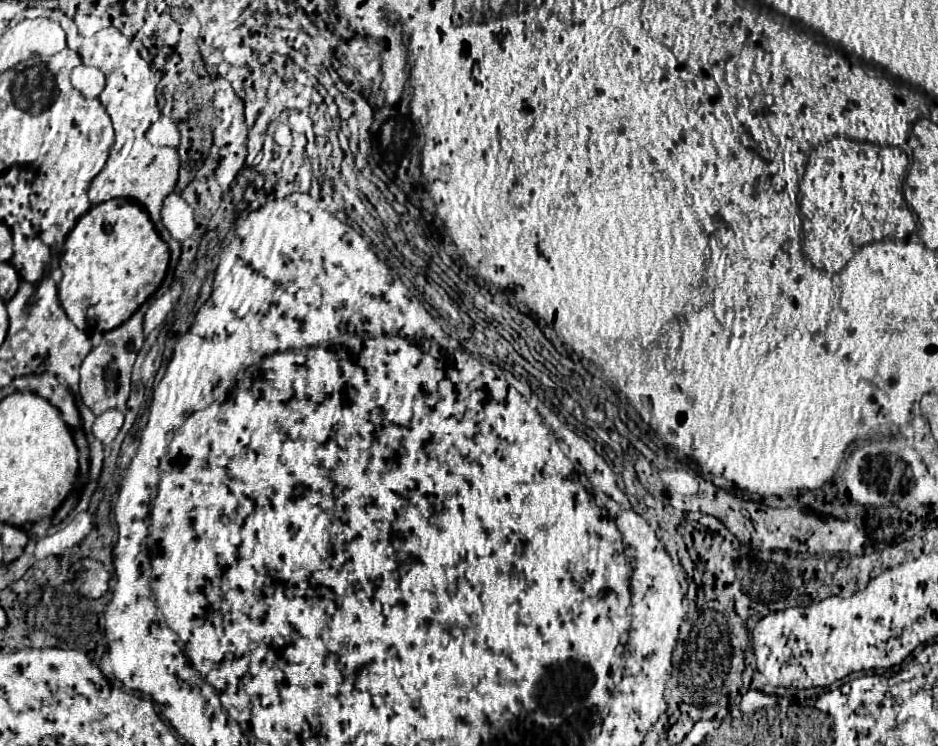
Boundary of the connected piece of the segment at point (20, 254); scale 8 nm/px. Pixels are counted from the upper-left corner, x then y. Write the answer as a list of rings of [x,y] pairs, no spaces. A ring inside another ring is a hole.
[[[37,236],[15,238],[13,266],[19,270],[23,280],[35,284],[45,276],[45,268],[51,258],[51,250]]]

